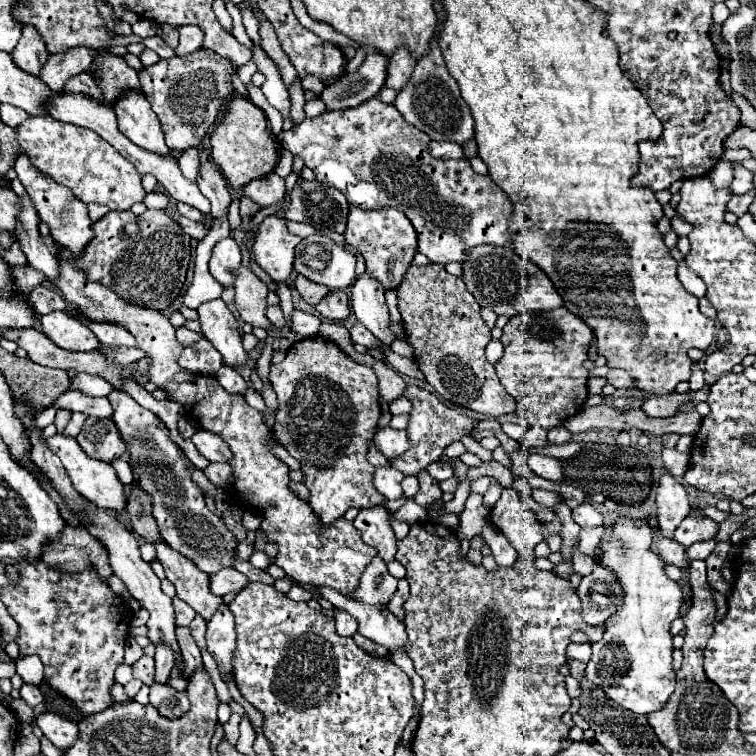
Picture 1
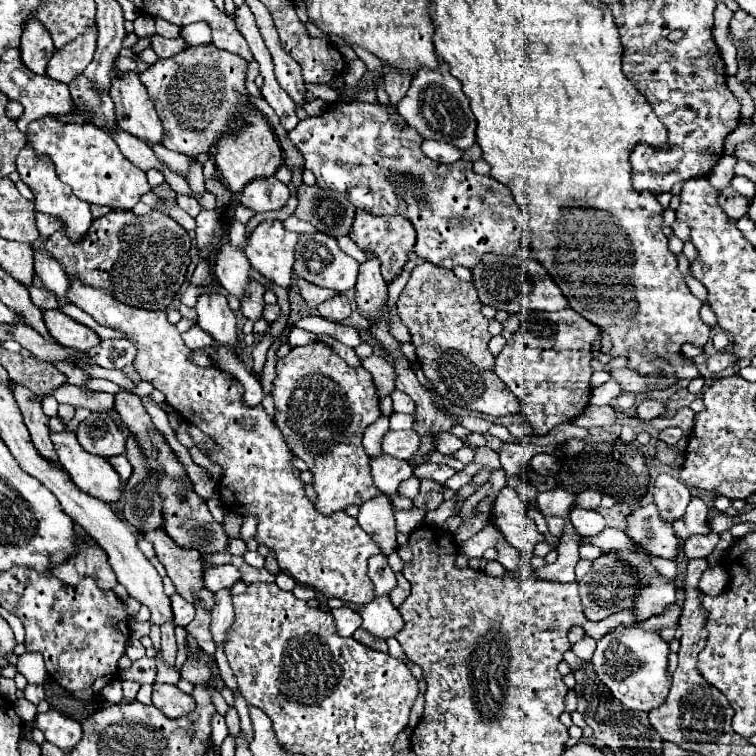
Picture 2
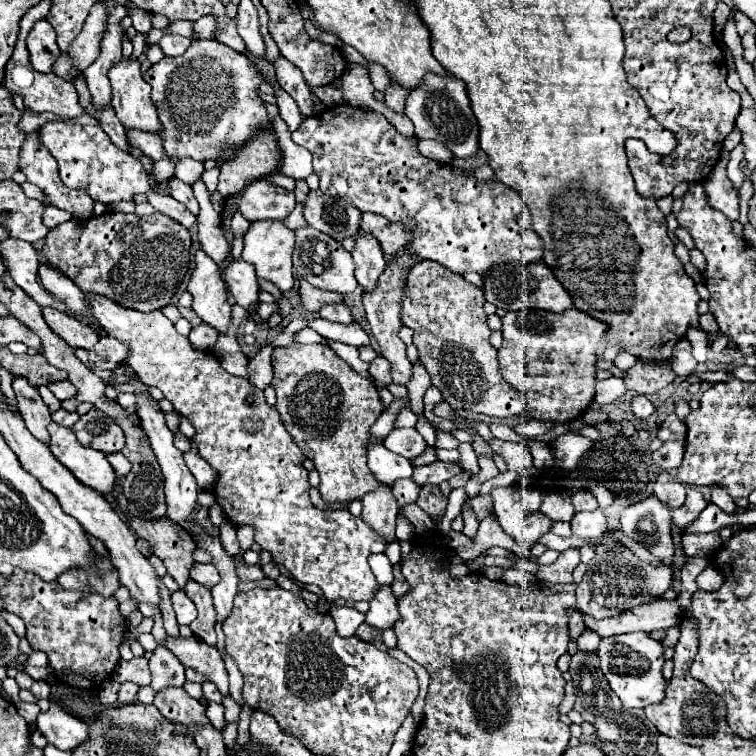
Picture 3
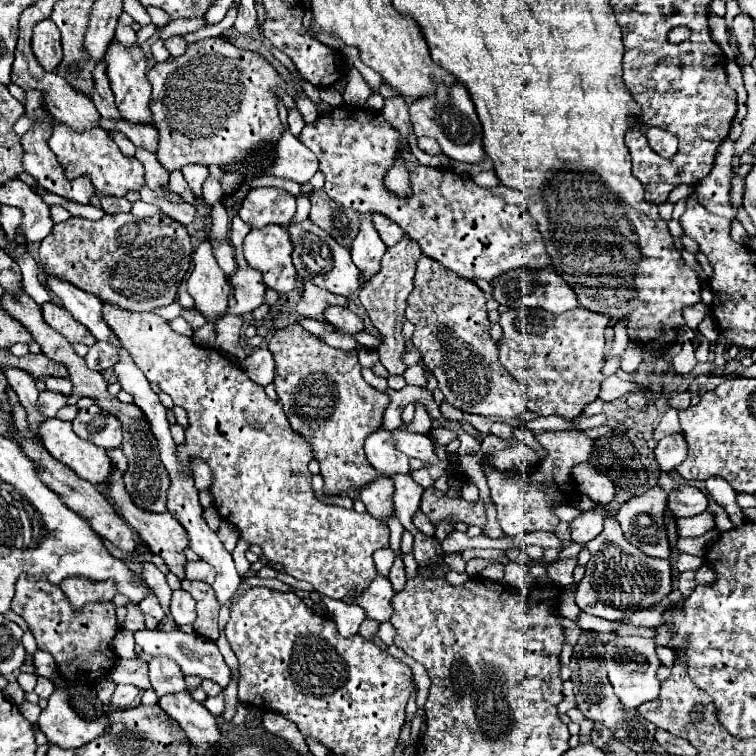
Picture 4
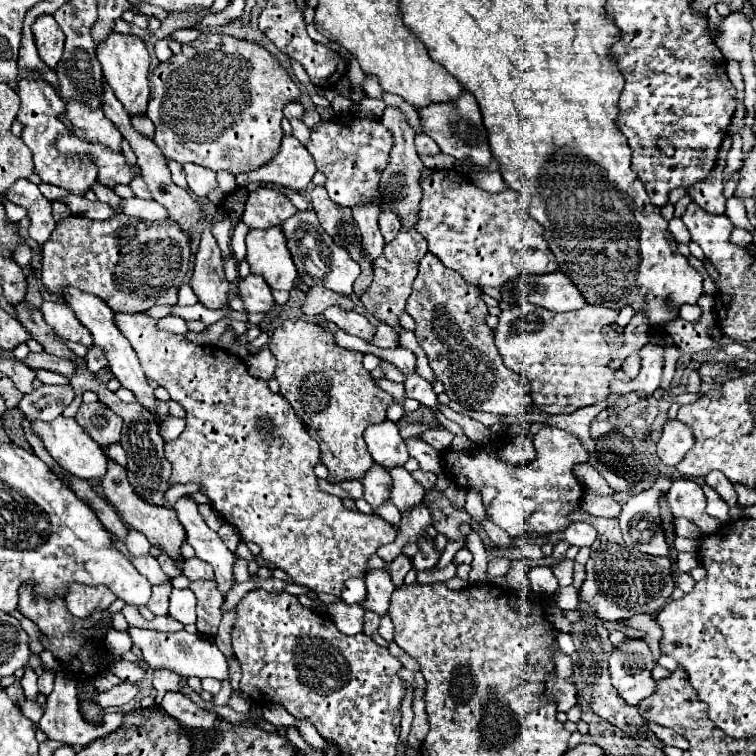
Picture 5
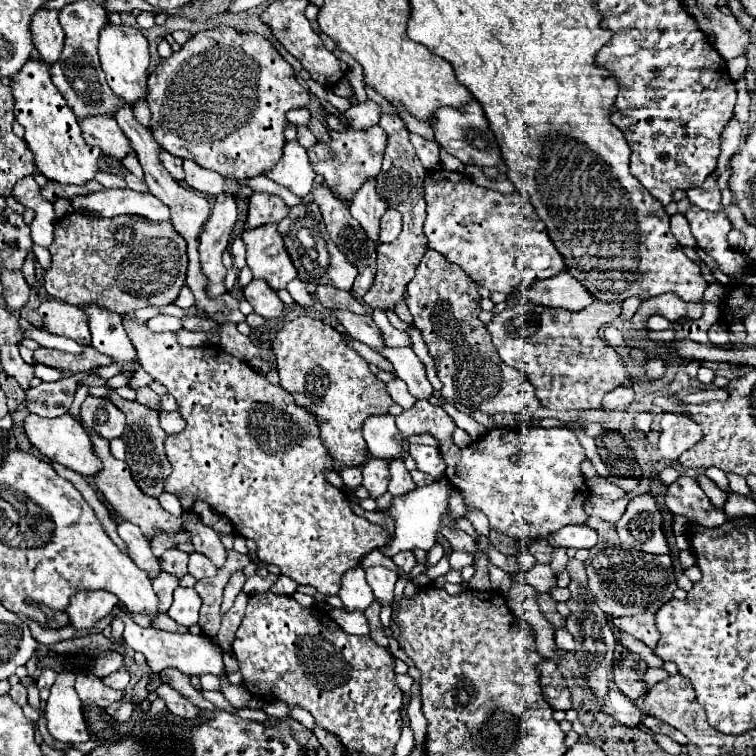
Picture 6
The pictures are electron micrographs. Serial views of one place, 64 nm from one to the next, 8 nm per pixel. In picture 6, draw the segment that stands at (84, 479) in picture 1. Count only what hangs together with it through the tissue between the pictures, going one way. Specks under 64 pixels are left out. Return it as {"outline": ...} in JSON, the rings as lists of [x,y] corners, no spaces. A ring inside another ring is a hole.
{"outline":[[[28,414],[24,420],[24,430],[30,444],[48,456],[52,462],[58,462],[82,476],[92,476],[100,470],[100,460],[92,452],[92,442],[84,430],[84,426],[70,414],[62,414],[56,418],[42,418],[38,414]]]}

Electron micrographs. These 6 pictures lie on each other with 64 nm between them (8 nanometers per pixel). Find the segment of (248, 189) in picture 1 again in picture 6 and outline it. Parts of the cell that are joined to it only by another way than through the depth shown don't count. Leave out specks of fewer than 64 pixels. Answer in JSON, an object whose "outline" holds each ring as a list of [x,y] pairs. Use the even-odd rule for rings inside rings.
{"outline":[[[254,192],[248,200],[250,200],[250,208],[248,208],[248,224],[246,224],[246,228],[276,224],[284,216],[288,216],[288,206],[278,196]]]}

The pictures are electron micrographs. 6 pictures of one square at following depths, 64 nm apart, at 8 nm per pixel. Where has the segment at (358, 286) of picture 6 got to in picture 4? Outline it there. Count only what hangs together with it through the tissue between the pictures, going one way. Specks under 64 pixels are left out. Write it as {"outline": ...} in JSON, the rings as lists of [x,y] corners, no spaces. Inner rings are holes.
{"outline":[[[314,190],[310,202],[312,202],[310,210],[312,222],[318,224],[322,230],[326,230],[340,246],[350,250],[352,240],[356,238],[360,226],[358,212],[328,200],[328,194],[324,190]]]}

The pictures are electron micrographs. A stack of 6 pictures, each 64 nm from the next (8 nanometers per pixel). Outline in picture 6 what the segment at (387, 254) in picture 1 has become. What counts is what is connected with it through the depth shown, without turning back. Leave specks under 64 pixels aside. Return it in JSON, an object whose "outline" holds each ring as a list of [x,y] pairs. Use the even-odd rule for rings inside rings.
{"outline":[[[388,208],[382,216],[382,222],[380,222],[380,242],[392,242],[396,240],[396,236],[400,234],[400,228],[402,228],[402,216],[400,212]]]}

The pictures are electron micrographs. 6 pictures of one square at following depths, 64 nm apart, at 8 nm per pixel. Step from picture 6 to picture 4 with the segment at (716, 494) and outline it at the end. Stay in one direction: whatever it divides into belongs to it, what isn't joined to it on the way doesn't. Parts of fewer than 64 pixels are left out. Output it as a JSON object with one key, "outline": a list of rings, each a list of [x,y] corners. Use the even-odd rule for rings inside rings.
{"outline":[[[708,494],[708,500],[710,500],[710,506],[708,506],[708,510],[712,512],[712,516],[714,516],[714,522],[716,522],[718,530],[720,530],[720,532],[724,532],[724,530],[730,530],[730,528],[732,528],[732,522],[730,522],[730,518],[728,518],[726,510],[724,510],[720,504],[716,504],[716,500],[714,500],[710,494]]]}

